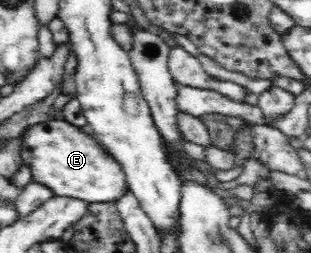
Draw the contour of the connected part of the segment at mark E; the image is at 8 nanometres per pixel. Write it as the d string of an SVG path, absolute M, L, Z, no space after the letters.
M47 119L25 127L21 134L21 161L29 168L31 181L49 187L54 195L78 197L87 203L113 201L127 189L125 174L117 160L109 154L87 129L65 120Z

